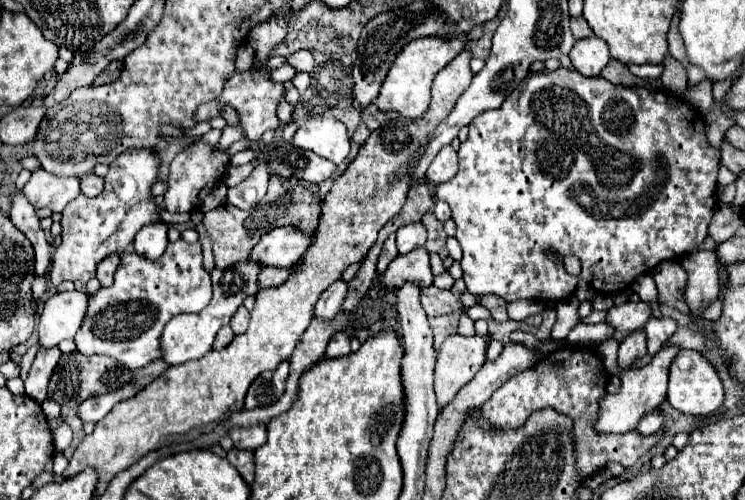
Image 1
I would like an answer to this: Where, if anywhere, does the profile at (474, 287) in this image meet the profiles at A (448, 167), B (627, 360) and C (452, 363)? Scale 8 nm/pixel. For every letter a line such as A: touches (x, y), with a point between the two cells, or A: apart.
A: touches (454, 175)
B: apart
C: apart

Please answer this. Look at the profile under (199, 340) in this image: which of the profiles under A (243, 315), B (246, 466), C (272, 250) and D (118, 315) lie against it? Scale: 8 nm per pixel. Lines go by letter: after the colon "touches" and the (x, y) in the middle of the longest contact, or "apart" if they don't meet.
A: touches (235, 313)
B: apart
C: touches (256, 260)
D: touches (186, 313)

